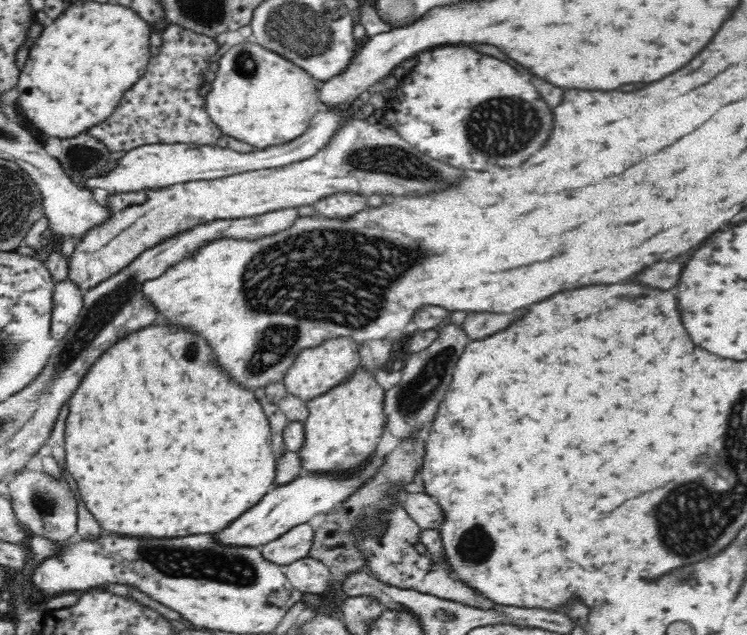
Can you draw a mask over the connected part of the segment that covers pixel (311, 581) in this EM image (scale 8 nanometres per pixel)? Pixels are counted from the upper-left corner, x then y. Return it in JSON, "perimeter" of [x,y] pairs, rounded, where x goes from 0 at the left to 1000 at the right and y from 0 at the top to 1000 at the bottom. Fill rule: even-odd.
{"perimeter":[[[415,876],[388,888],[378,888],[376,896],[391,923],[403,934],[416,932],[430,939],[443,926],[442,896],[432,885]]]}

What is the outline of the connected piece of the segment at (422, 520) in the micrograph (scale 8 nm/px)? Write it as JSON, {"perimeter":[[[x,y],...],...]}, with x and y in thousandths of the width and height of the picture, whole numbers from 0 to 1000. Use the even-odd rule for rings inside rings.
{"perimeter":[[[545,776],[538,795],[564,833],[586,833],[592,825],[589,795],[570,776]]]}

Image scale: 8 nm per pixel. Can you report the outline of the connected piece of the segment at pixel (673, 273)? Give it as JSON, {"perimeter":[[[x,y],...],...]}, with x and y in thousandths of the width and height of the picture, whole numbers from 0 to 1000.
{"perimeter":[[[908,403],[908,406],[897,409],[897,413],[873,416],[873,419],[867,419],[865,425],[859,425],[859,428],[849,438],[849,444],[862,447],[862,450],[870,450],[870,454],[897,457],[897,454],[902,454],[902,450],[908,447],[918,409],[921,409],[921,403]]]}

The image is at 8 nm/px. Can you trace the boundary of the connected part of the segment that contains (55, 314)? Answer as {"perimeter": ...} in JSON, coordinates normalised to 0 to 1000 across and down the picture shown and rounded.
{"perimeter":[[[91,441],[74,447],[68,491],[68,532],[72,532],[72,537],[86,535],[99,512],[111,483],[110,461]]]}

